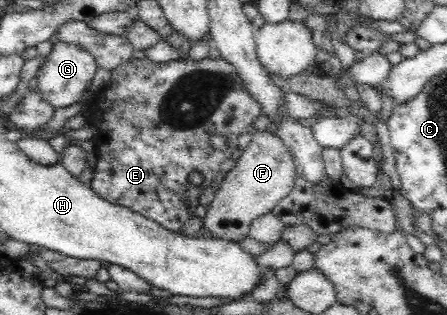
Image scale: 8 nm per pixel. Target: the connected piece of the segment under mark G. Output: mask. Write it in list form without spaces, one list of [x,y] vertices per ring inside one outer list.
[[[59,41],[53,44],[50,53],[46,55],[37,70],[35,76],[38,83],[37,90],[41,97],[55,109],[69,107],[74,103],[81,104],[90,99],[89,88],[97,68],[96,58],[92,53],[89,53],[88,49]]]

